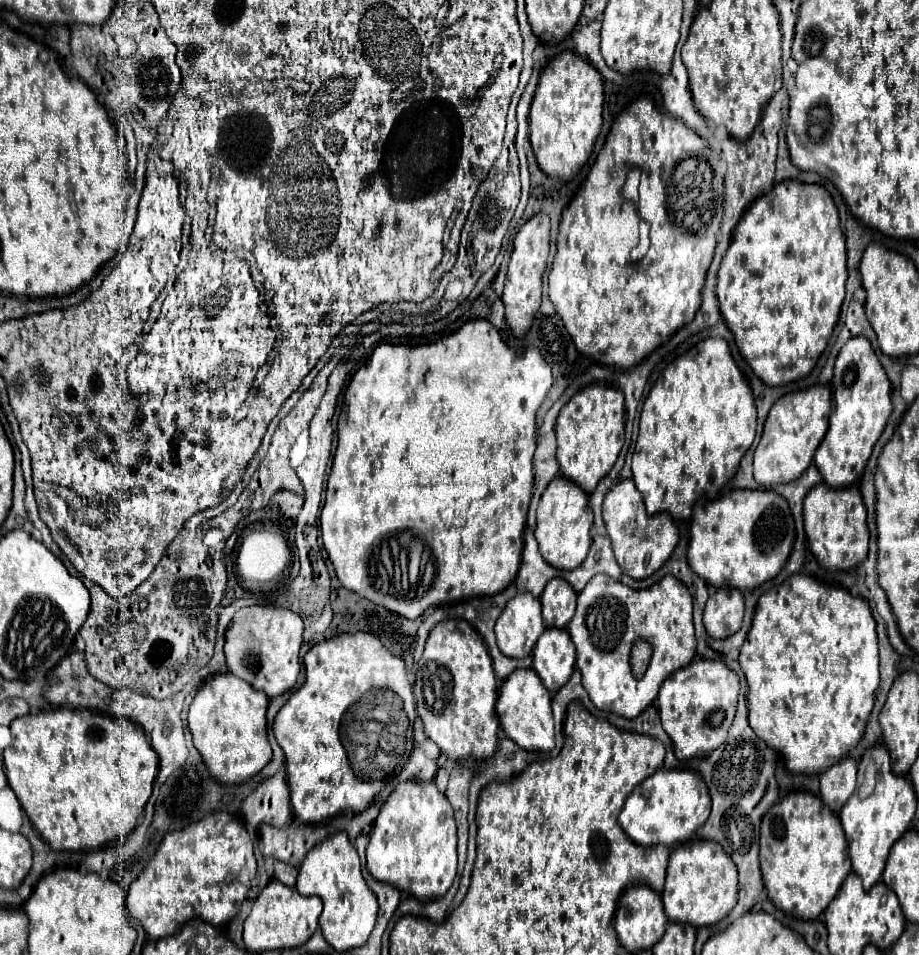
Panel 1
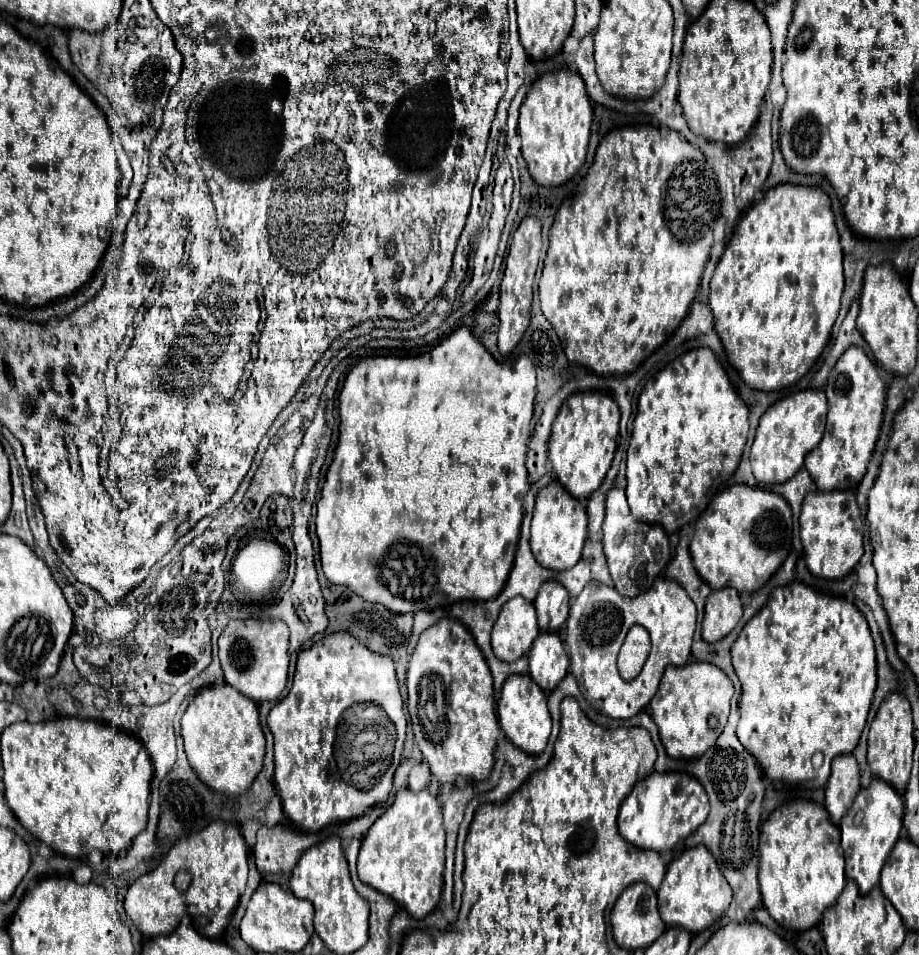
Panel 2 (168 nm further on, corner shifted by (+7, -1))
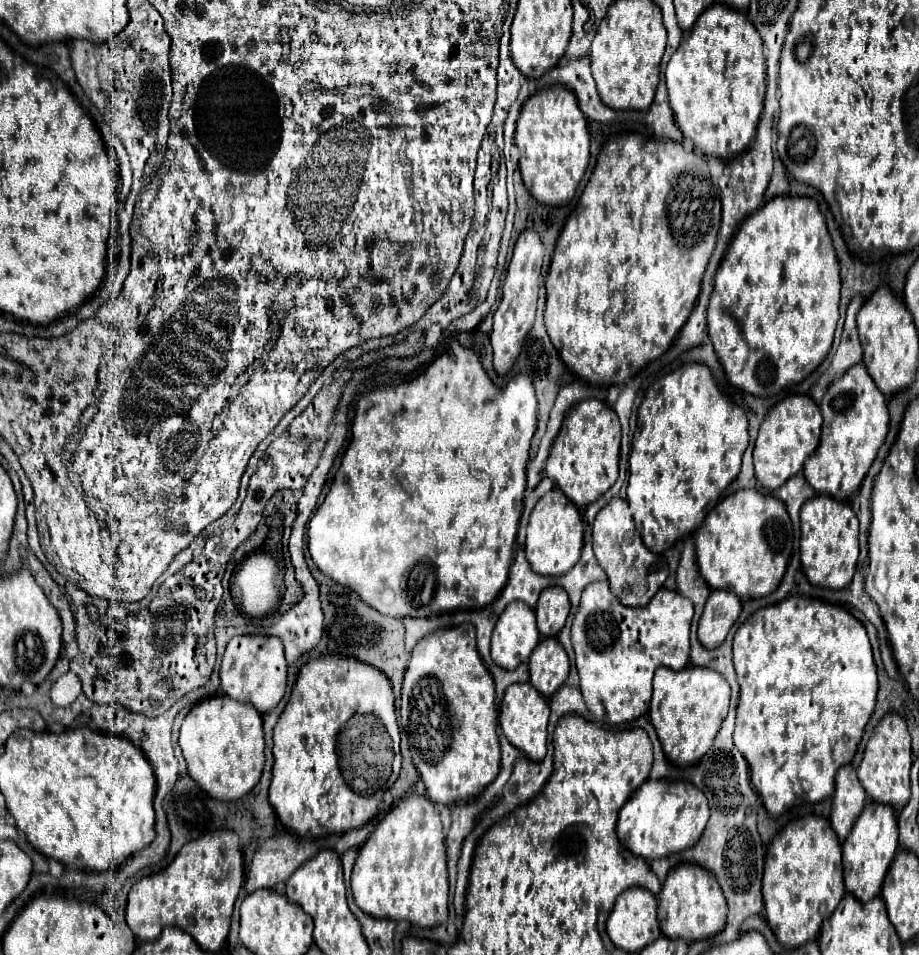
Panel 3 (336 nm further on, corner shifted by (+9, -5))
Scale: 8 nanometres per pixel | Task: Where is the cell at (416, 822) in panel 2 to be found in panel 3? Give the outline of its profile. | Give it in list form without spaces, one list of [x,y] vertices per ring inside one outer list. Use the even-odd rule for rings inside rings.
[[[410,794],[376,824],[376,830],[360,846],[352,870],[352,894],[356,904],[376,918],[406,920],[414,926],[434,928],[448,916],[446,846],[440,814],[434,804]]]

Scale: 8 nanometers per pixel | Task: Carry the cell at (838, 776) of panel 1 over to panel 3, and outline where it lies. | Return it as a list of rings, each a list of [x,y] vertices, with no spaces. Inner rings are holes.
[[[844,764],[836,772],[836,790],[832,796],[832,814],[830,822],[836,830],[840,842],[848,836],[856,816],[862,812],[866,800],[866,792],[856,776],[852,764]]]

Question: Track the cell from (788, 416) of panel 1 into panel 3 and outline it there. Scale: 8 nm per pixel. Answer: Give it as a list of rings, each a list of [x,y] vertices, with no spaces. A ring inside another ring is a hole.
[[[790,396],[772,406],[760,426],[754,446],[754,470],[758,484],[774,490],[800,472],[804,460],[816,450],[820,442],[820,428],[822,414],[810,396]]]

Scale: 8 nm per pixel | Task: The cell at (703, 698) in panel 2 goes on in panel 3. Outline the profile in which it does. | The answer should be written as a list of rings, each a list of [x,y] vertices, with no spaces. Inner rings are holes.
[[[686,666],[682,670],[658,668],[654,674],[654,696],[650,704],[650,722],[654,724],[666,758],[684,768],[696,764],[714,742],[724,716],[728,714],[730,686],[728,682],[710,668]]]

